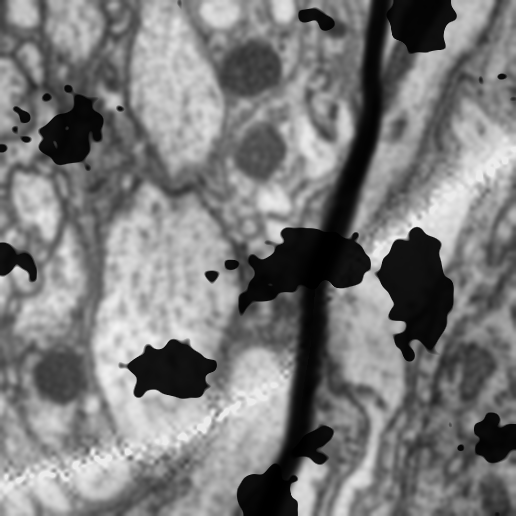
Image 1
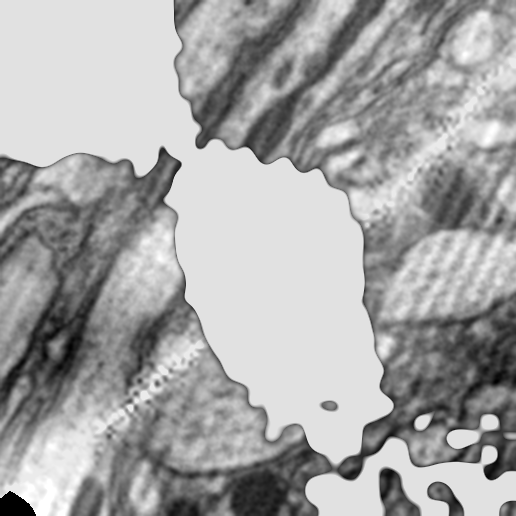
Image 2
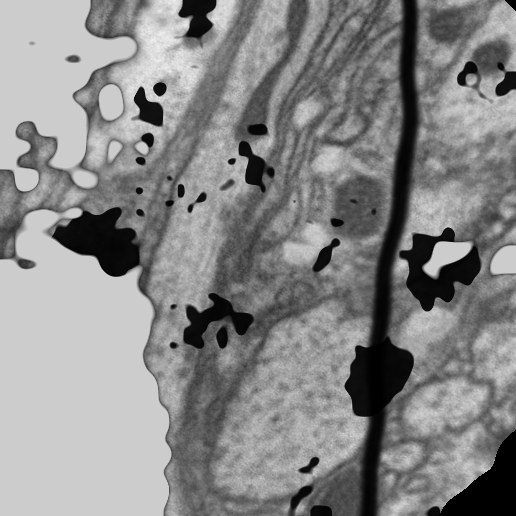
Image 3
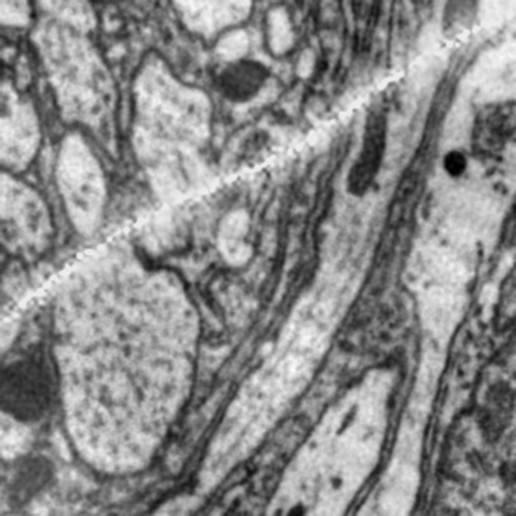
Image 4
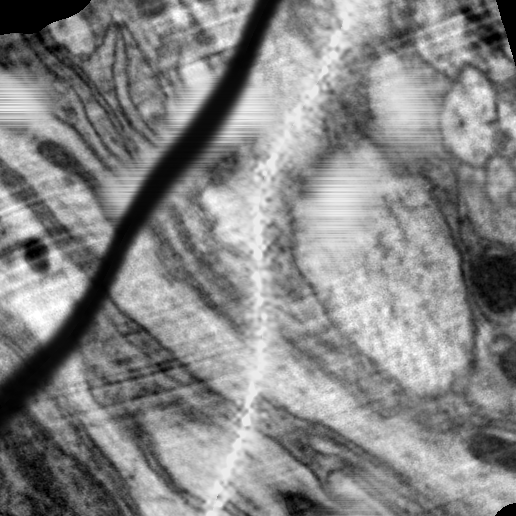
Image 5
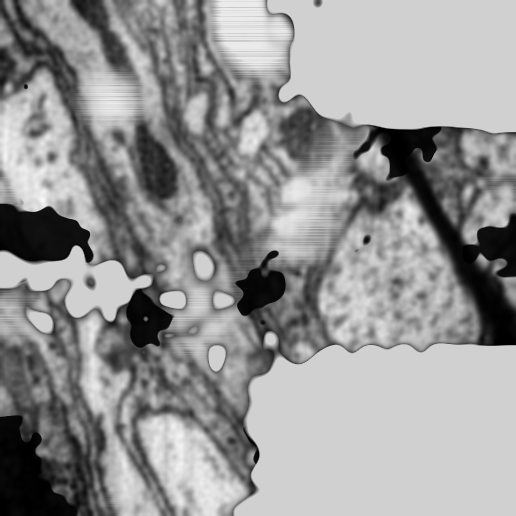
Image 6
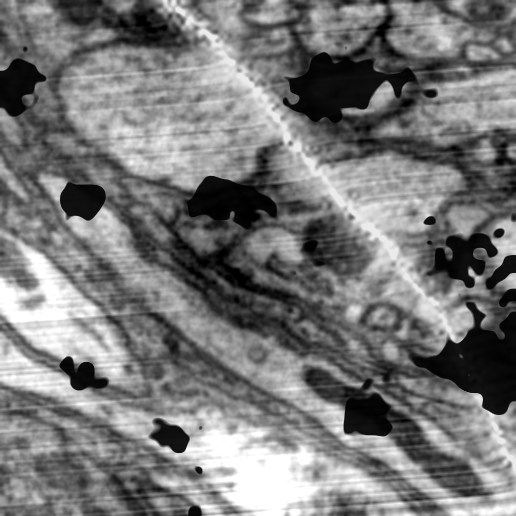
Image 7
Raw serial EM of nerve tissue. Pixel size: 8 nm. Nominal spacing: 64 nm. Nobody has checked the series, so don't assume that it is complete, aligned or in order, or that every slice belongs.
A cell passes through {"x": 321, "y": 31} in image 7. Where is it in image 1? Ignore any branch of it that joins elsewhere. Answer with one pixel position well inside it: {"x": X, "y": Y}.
{"x": 38, "y": 208}

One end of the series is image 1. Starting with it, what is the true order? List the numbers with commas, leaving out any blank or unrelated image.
1, 2, 6, 3, 5, 4, 7

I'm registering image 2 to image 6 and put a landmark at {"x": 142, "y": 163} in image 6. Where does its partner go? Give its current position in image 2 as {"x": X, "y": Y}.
{"x": 267, "y": 114}

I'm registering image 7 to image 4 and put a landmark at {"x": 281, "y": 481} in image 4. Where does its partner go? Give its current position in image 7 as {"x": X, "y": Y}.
{"x": 32, "y": 248}

